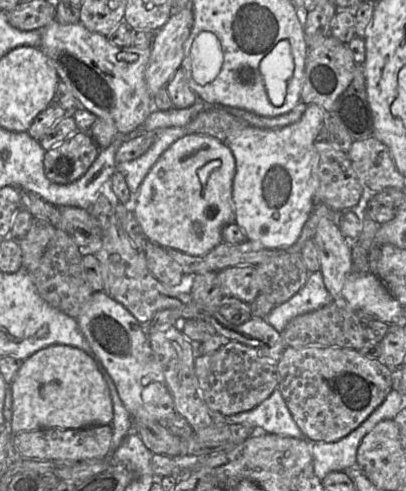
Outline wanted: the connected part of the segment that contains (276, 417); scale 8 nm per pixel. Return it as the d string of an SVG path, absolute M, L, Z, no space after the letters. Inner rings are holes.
M279 388L253 409L225 417L226 423L249 426L261 433L307 440L295 423Z

